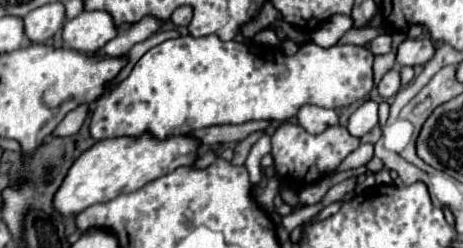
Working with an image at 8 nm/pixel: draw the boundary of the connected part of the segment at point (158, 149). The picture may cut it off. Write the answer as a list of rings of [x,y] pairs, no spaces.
[[[144,133],[140,137],[102,139],[76,159],[54,197],[54,207],[62,215],[74,215],[90,205],[106,203],[122,193],[136,191],[142,185],[162,177],[162,173],[166,175],[182,165],[190,167],[198,157],[198,147],[200,143],[196,143],[196,139],[188,139],[188,135],[156,139],[152,133]]]

